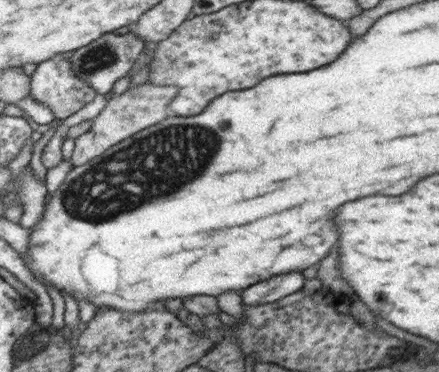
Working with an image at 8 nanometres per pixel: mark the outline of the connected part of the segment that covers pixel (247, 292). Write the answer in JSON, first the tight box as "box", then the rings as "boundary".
{"box":[239,271,306,307],"boundary":[[[290,271],[253,284],[239,292],[239,295],[244,307],[262,306],[278,302],[294,292],[301,291],[306,281],[302,271]]]}

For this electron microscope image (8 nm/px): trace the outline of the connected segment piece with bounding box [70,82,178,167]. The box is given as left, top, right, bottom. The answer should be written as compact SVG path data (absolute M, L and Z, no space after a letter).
M146 82L126 90L124 94L109 98L102 112L94 117L90 130L75 139L75 147L70 159L74 167L90 163L93 159L102 156L108 148L168 118L171 102L176 98L177 89L174 86L156 86Z

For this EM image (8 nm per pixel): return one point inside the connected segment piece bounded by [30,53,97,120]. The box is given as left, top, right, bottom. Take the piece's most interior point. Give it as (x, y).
(53, 83)

